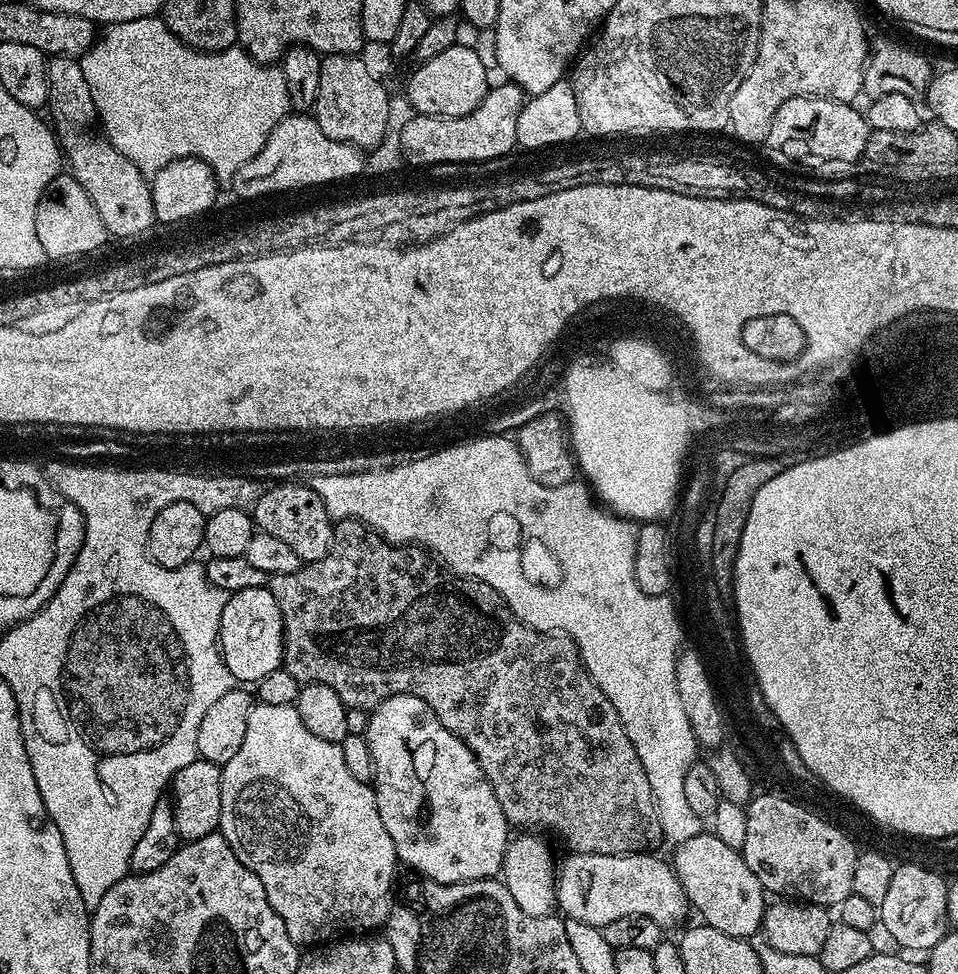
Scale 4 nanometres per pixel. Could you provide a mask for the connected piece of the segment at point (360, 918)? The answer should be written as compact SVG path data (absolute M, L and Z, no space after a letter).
M256 702L250 710L250 718L246 718L246 738L242 738L242 746L238 746L238 754L234 754L234 758L230 758L230 762L222 766L220 781L222 782L222 814L218 831L226 838L226 842L230 842L230 850L234 850L238 862L242 862L246 870L258 874L258 882L262 882L262 890L266 890L266 898L270 906L274 906L278 918L282 918L282 926L286 926L286 934L290 934L290 938L297 946L320 946L345 934L368 934L371 933L368 932L371 928L383 929L387 925L394 903L394 885L397 883L398 861L394 842L390 842L390 834L386 834L386 826L382 826L375 787L372 784L358 782L358 778L350 774L350 769L346 766L346 758L342 758L340 745L326 742L322 738L314 738L314 734L306 730L302 718L298 718L298 710L293 705L270 706Z

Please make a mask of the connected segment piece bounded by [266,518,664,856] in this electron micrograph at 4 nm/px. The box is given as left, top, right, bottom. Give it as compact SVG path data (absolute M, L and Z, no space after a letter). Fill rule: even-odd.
M349 518L347 520L335 521L332 530L332 545L328 553L324 555L321 560L313 560L305 563L294 574L270 576L268 577L266 587L269 588L273 594L278 594L277 600L282 600L282 604L278 604L278 610L280 612L286 612L286 614L282 614L282 622L284 623L284 662L282 667L294 676L299 685L321 684L322 686L330 686L330 690L334 690L334 694L338 694L338 698L342 698L342 702L348 709L362 708L371 710L377 708L386 698L397 696L398 694L410 694L411 696L422 698L426 702L426 706L430 706L430 710L434 710L436 719L442 722L442 726L446 726L446 730L453 732L457 738L472 751L474 758L478 762L478 766L482 766L482 770L494 790L494 798L498 798L498 806L502 806L502 814L506 814L509 825L516 827L517 824L520 830L543 830L545 833L553 832L554 835L561 836L561 838L569 844L569 849L571 849L572 852L581 852L582 854L614 854L615 856L624 856L628 852L648 852L649 850L656 850L656 847L662 844L664 835L662 834L662 826L658 822L658 810L654 802L654 790L650 790L650 778L646 778L646 770L634 750L634 742L630 742L630 738L624 729L624 724L618 718L618 710L614 710L610 698L606 698L606 694L602 694L602 690L596 685L594 678L590 678L590 674L585 670L578 646L569 636L550 632L538 632L536 629L531 628L529 624L522 623L521 620L512 613L507 602L498 594L498 590L486 586L486 582L471 580L469 576L457 576L455 572L450 572L447 567L437 563L427 551L421 550L416 546L392 544L388 540L385 540L380 533L368 527L367 524L362 523L361 520Z

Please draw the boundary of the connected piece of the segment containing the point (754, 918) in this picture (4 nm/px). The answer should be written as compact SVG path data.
M705 830L675 845L674 851L676 853L670 856L672 869L688 896L689 905L695 915L696 912L700 915L699 919L703 923L739 940L755 937L761 931L766 893L754 870L746 866L741 849L726 846L726 842L722 842L722 838L718 838L715 832Z

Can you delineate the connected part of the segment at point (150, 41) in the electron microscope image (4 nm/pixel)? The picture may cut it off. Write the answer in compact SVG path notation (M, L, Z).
M159 15L134 18L130 22L107 25L97 35L96 40L92 43L91 50L88 51L86 71L92 85L92 97L96 107L96 115L99 123L101 125L104 123L103 135L122 155L130 158L130 162L134 162L134 166L140 172L145 174L155 174L158 170L165 168L170 162L185 160L187 156L193 156L194 159L210 165L217 181L231 181L232 175L246 162L250 162L250 158L254 158L254 154L258 154L258 150L262 150L262 146L266 146L266 138L272 133L274 126L278 126L280 119L289 115L290 112L288 95L286 94L286 78L279 67L259 64L253 56L248 55L247 51L240 46L227 48L225 52L200 52L197 48L191 48L189 44L183 44L165 26L163 19Z

